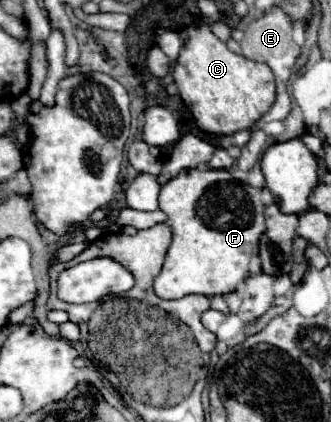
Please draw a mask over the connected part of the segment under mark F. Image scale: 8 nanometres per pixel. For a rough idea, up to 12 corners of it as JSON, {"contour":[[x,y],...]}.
{"contour":[[225,169],[161,187],[173,241],[155,295],[235,291],[265,231]]}

